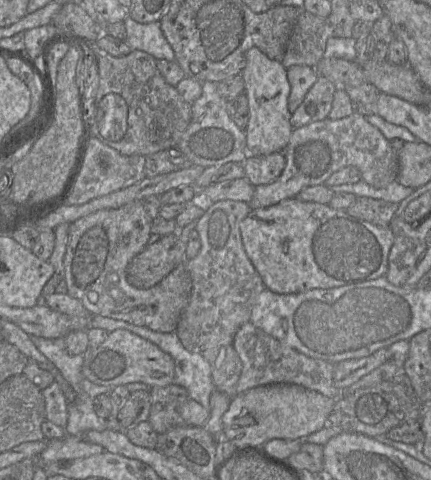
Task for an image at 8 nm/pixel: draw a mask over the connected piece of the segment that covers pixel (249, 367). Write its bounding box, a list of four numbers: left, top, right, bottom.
[224,321,343,399]

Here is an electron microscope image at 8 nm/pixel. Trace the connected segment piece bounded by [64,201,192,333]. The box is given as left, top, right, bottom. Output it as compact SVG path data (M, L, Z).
M135 201L71 223L64 255L67 293L80 300L91 315L126 321L156 332L175 332L192 290L186 264L178 264L160 283L148 289L135 288L126 278L128 263L148 245L152 221L142 201Z

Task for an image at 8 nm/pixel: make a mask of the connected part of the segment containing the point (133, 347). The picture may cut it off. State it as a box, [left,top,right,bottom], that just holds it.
[82,329,175,387]

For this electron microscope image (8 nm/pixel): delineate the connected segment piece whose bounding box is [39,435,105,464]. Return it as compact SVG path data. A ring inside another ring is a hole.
M66 435L61 439L48 440L47 447L39 455L41 464L49 464L60 460L71 460L97 455L105 451L98 444L82 438Z

